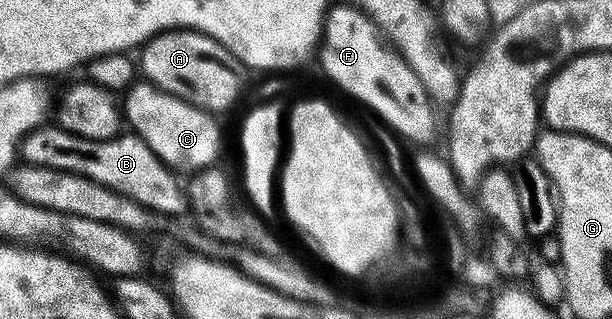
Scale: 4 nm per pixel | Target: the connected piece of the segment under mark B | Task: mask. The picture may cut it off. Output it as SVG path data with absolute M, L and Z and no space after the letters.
M44 124L23 139L21 158L24 163L33 166L48 166L54 170L85 176L164 216L179 214L189 206L184 187L181 182L179 186L178 180L174 178L176 175L172 167L161 161L151 151L149 144L131 132L123 132L114 138L97 142L94 138L71 134L58 125Z

